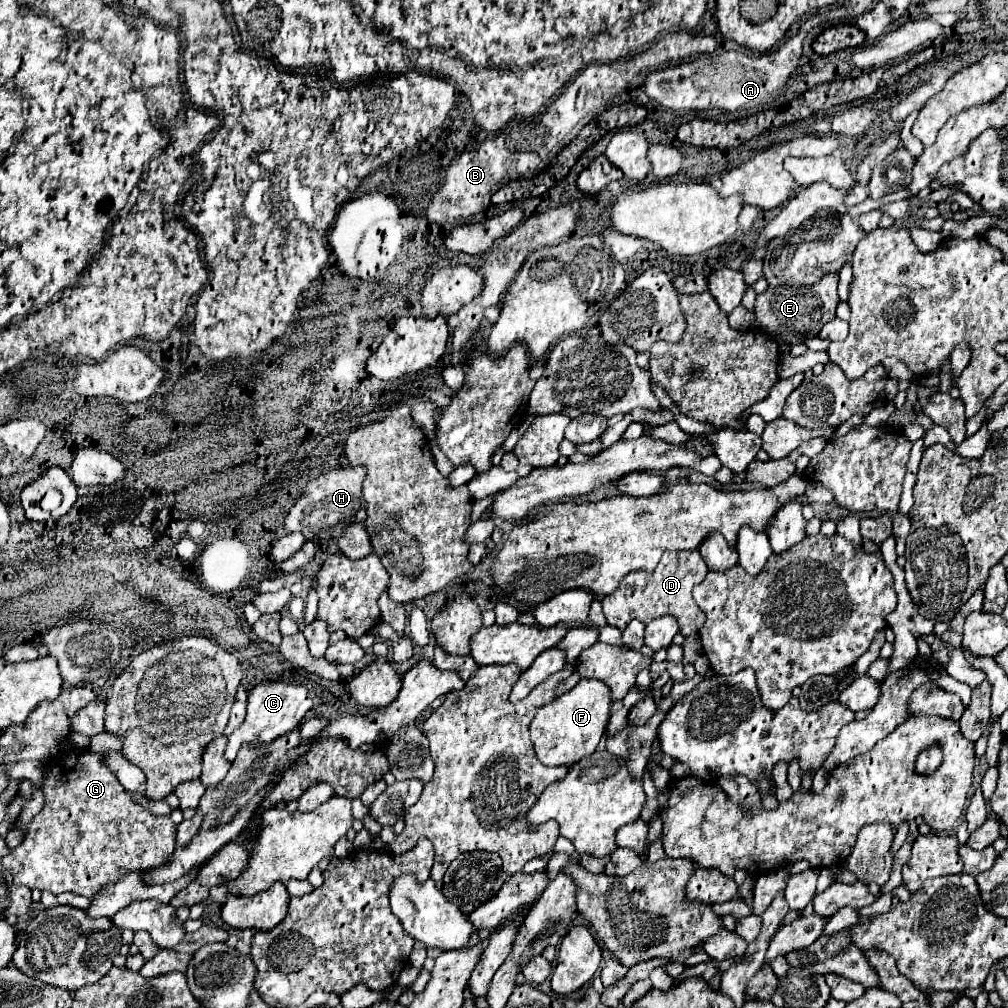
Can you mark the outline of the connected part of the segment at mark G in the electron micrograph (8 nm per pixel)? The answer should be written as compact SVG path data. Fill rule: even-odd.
M71 748L69 751L59 751L48 764L48 777L40 785L46 795L44 809L30 823L24 841L2 859L2 865L14 873L16 885L50 891L54 895L70 891L92 899L104 885L114 885L114 881L118 881L124 873L158 867L162 861L170 859L174 853L176 833L170 817L150 815L136 805L112 771L102 763L100 755L90 755L88 749ZM22 855L26 855L26 875L22 875Z

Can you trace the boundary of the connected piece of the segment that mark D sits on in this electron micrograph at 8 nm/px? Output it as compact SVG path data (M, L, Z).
M666 551L654 573L644 573L644 571L628 573L614 593L602 597L600 603L604 607L608 625L624 629L632 619L650 623L656 617L674 615L680 623L680 633L684 637L698 633L698 629L702 629L704 617L702 617L702 611L698 609L698 605L694 605L692 587L696 583L704 581L706 573L708 573L708 565L704 563L704 559L698 551Z

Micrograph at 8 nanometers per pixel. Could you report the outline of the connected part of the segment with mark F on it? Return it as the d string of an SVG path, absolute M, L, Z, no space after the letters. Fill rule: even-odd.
M580 679L580 683L568 693L554 699L550 705L544 705L530 723L530 737L536 757L544 765L574 765L582 757L592 755L606 735L610 703L610 689L606 689L602 681Z

